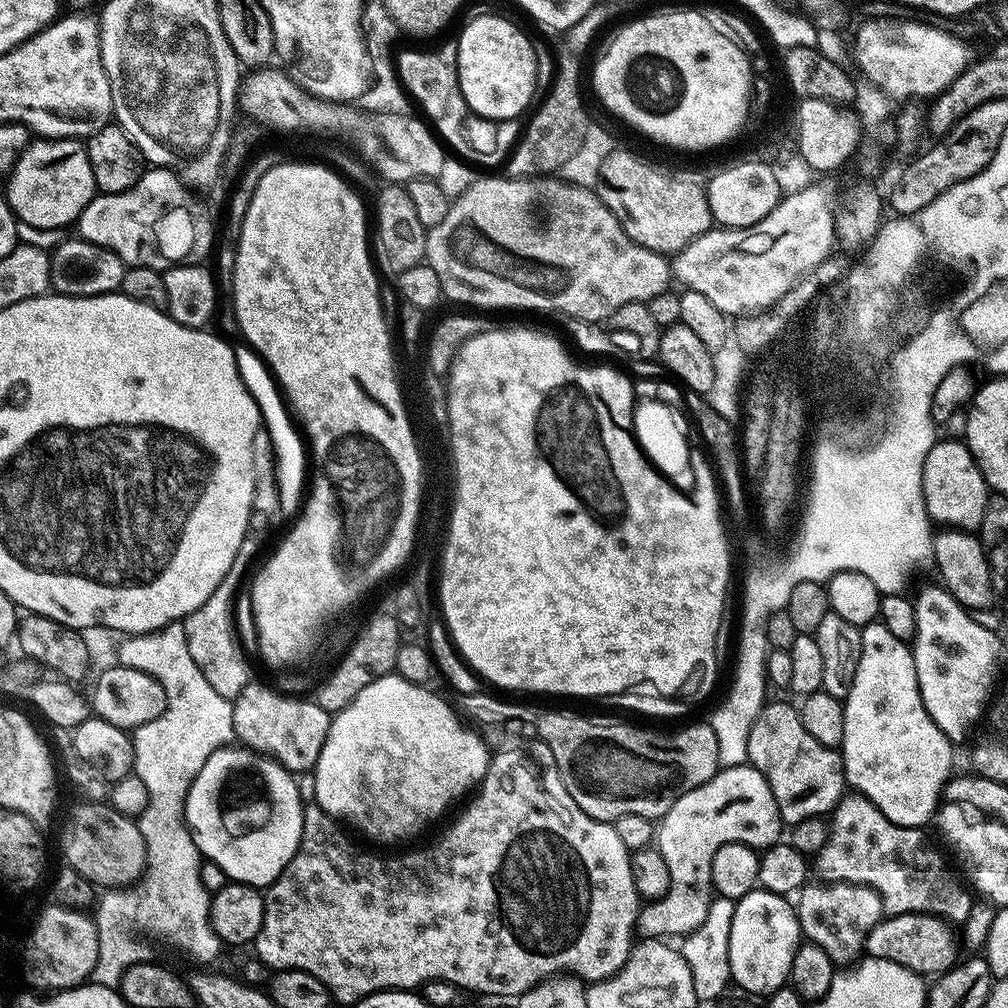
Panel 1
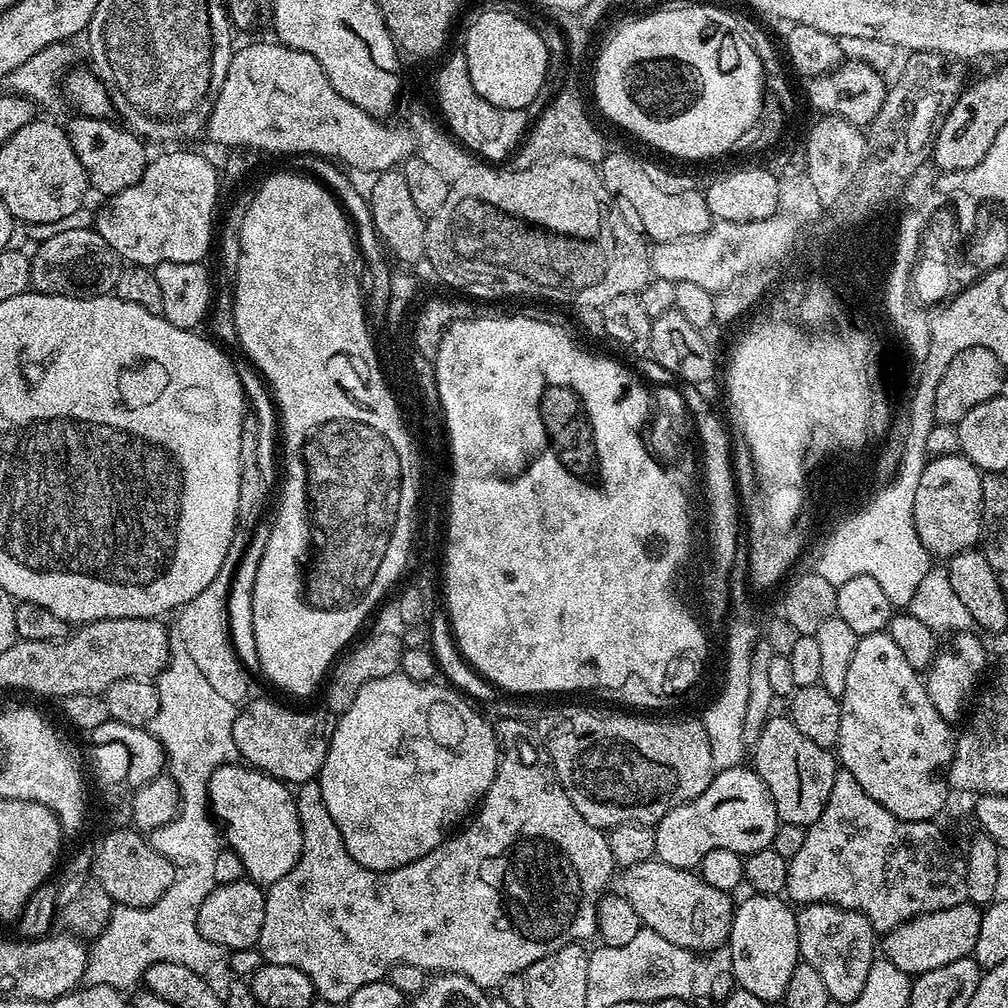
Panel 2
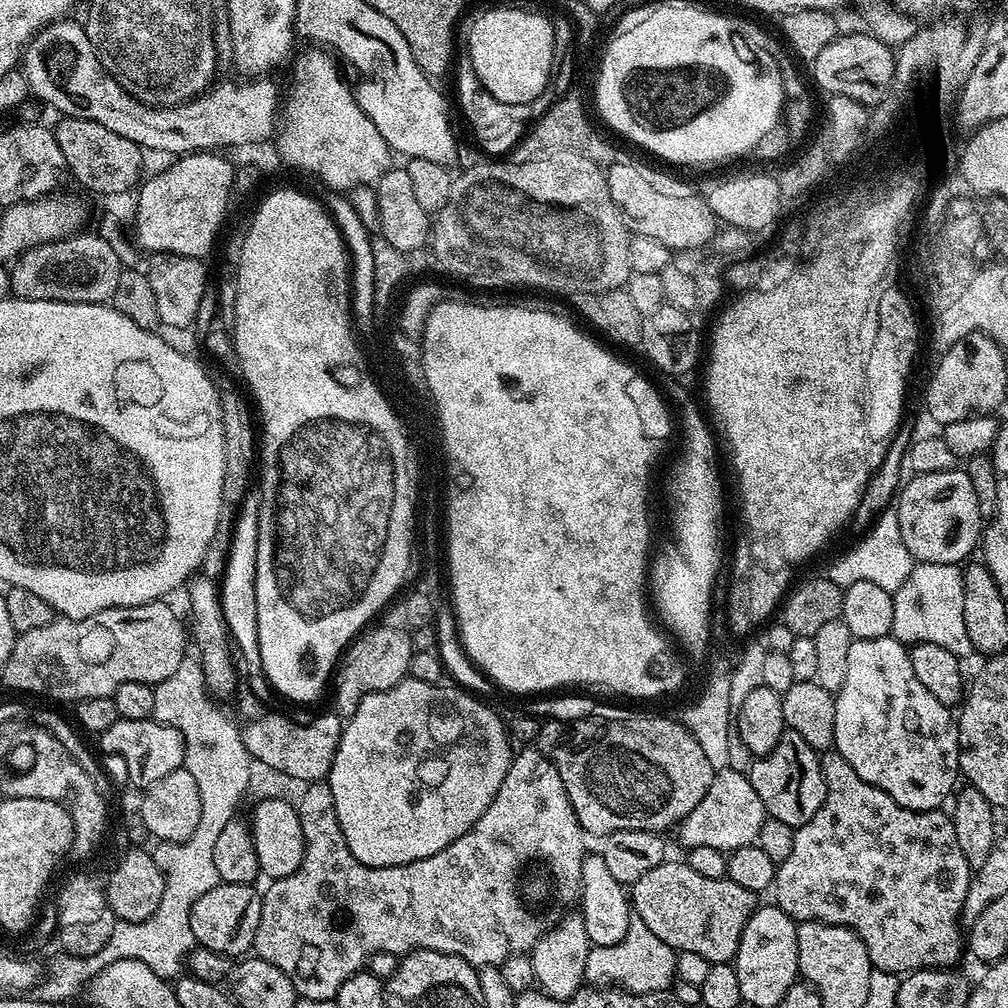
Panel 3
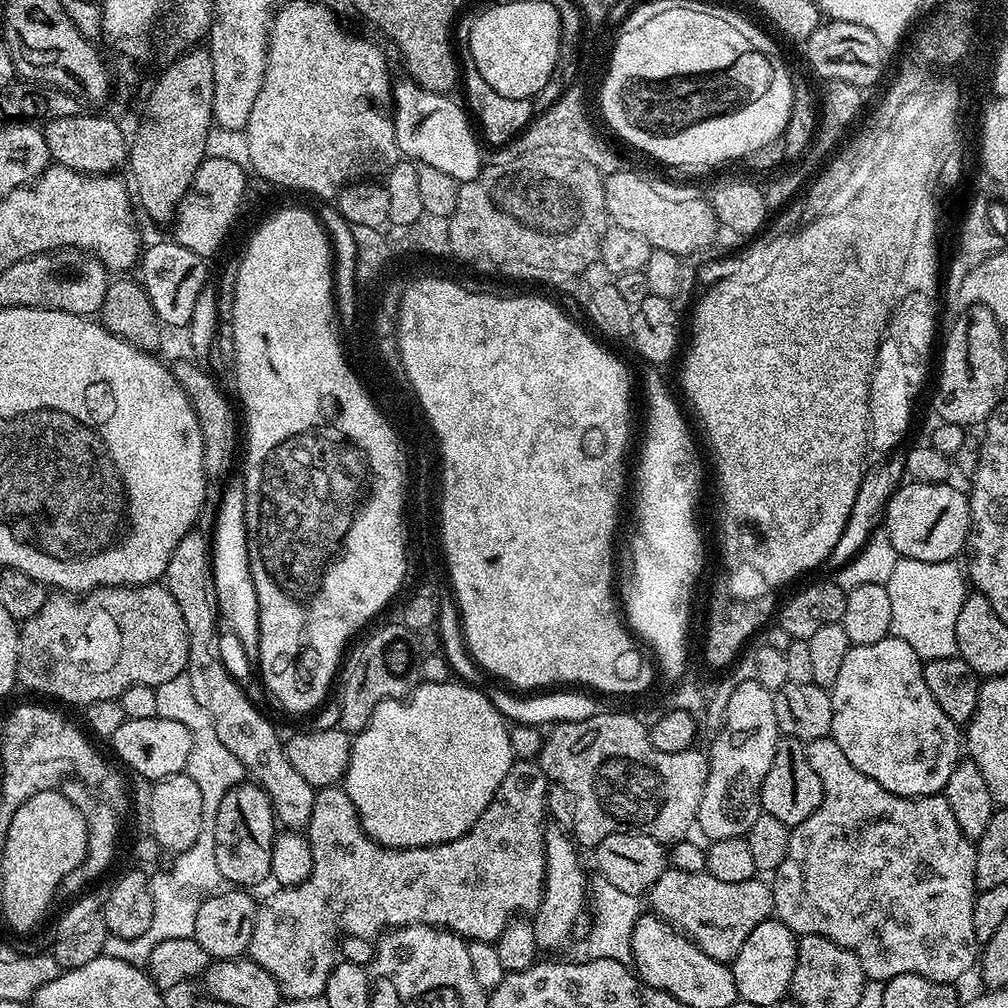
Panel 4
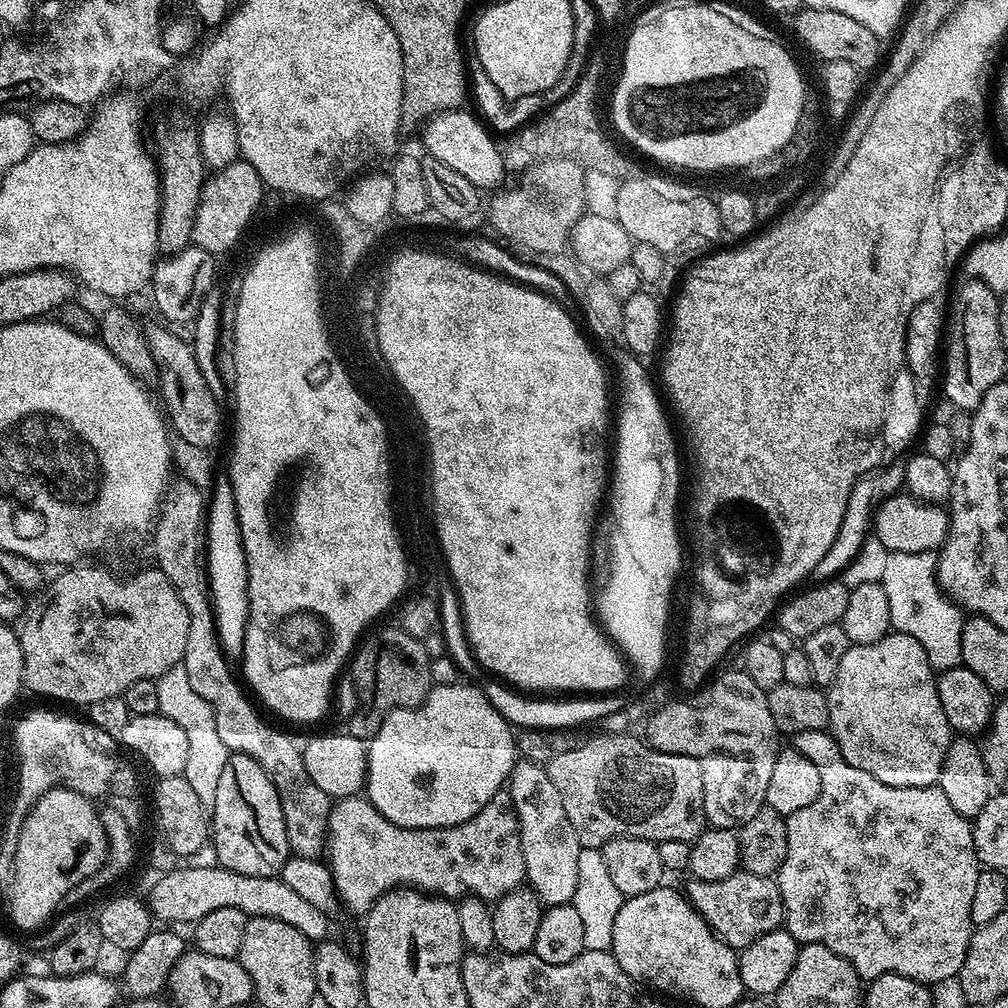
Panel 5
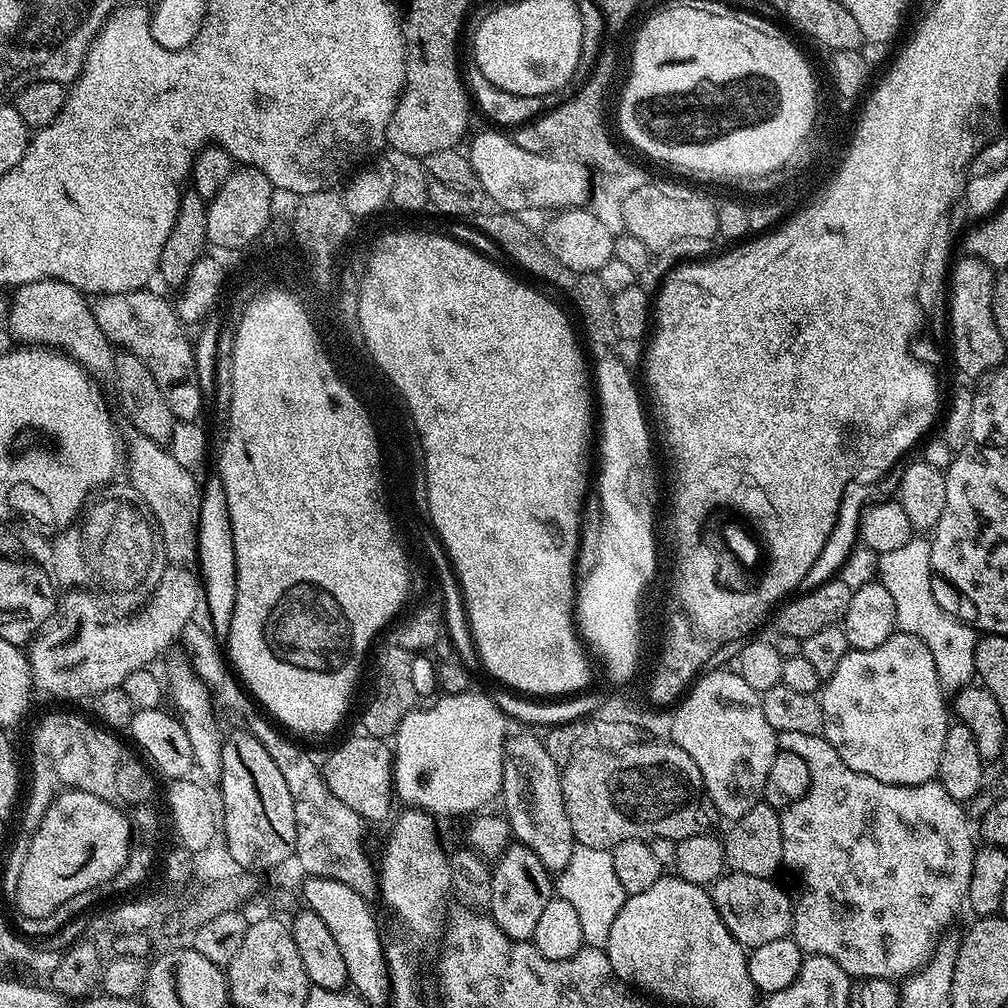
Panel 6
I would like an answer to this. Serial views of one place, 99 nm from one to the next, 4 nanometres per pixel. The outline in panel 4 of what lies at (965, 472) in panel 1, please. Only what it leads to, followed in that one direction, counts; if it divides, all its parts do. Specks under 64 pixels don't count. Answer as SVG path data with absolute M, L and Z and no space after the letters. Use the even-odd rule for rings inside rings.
M904 482L889 499L882 519L882 531L890 538L897 557L918 562L956 560L965 551L970 530L968 497L952 485Z

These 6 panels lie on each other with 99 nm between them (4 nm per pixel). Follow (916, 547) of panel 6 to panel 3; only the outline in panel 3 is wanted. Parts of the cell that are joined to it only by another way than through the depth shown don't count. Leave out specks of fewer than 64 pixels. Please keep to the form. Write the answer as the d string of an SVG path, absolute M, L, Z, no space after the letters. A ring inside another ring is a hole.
M921 564L913 567L910 578L892 593L894 622L891 635L906 646L935 642L950 654L967 658L973 655L970 634L966 634L966 618L962 618L963 571L955 564Z

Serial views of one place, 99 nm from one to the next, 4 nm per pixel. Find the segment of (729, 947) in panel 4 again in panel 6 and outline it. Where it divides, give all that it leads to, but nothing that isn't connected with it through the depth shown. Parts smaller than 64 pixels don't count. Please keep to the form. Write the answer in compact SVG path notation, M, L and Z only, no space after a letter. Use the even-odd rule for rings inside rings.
M725 871L723 876L719 876L716 883L711 885L710 895L722 922L726 922L726 930L734 934L734 938L745 949L751 950L762 946L766 942L778 942L778 938L789 938L792 931L792 898L791 895L776 885L775 879L753 878L751 874L741 872Z

